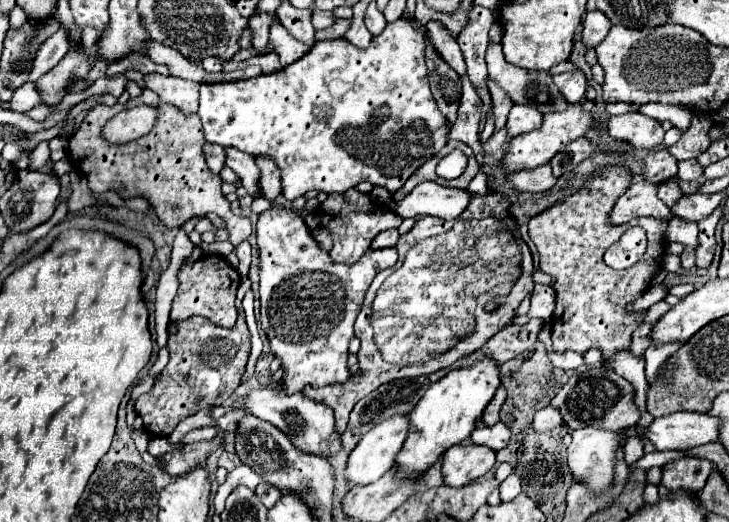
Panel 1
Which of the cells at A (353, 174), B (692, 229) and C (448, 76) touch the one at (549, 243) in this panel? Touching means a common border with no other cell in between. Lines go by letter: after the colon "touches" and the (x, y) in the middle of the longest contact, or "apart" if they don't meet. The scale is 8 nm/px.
A: apart
B: touches (665, 232)
C: apart

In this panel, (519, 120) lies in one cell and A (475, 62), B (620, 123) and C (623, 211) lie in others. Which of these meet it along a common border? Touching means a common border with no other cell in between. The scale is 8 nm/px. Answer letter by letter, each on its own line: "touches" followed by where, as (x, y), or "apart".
A: apart
B: apart
C: apart

